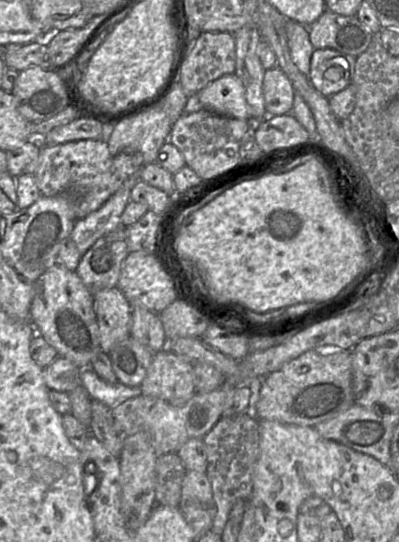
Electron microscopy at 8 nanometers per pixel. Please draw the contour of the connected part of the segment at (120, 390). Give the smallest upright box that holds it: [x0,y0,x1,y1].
[80,368,142,408]

